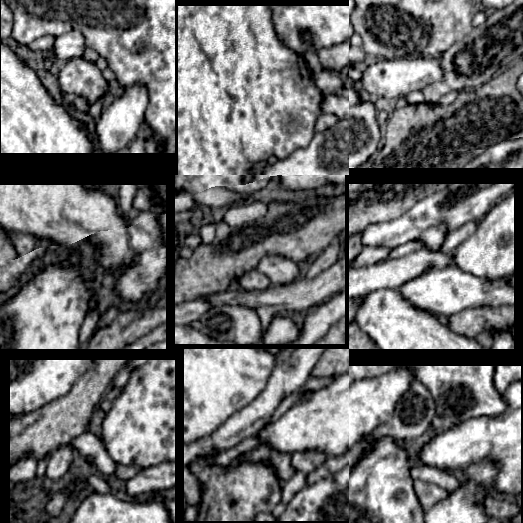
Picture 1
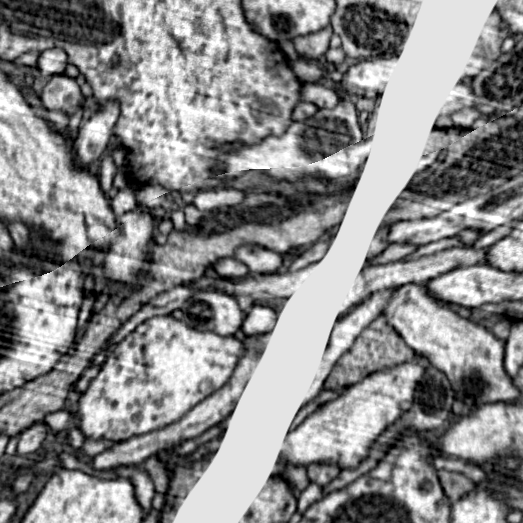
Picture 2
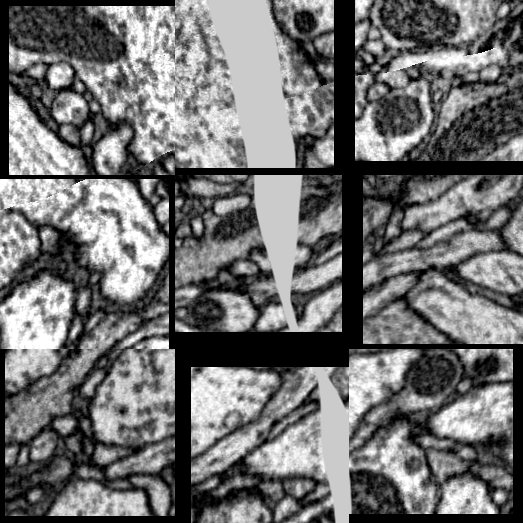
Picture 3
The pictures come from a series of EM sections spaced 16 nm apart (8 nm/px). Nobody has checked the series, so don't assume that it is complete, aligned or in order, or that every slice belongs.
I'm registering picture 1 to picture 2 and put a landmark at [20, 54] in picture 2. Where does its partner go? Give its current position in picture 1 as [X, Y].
[37, 36]

